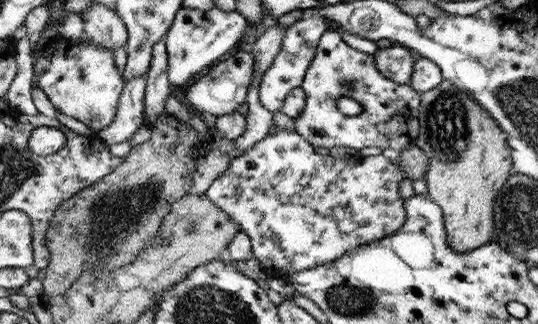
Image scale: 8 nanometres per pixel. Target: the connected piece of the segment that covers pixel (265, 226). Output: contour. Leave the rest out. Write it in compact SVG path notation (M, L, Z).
M272 126L264 139L233 158L229 168L213 181L205 193L235 220L240 232L248 233L254 257L266 271L277 270L291 276L334 263L356 247L393 235L407 221L407 210L402 207L398 193L398 185L405 174L398 164L379 154L363 157L350 167L346 161L318 154L314 149L299 132Z

